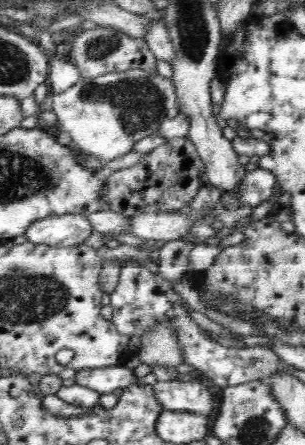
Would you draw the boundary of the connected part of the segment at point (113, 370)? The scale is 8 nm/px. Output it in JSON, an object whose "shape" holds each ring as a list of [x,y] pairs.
{"shape":[[[120,363],[103,368],[79,370],[76,383],[101,394],[111,394],[114,390],[137,384],[138,378],[133,374],[133,370]]]}

